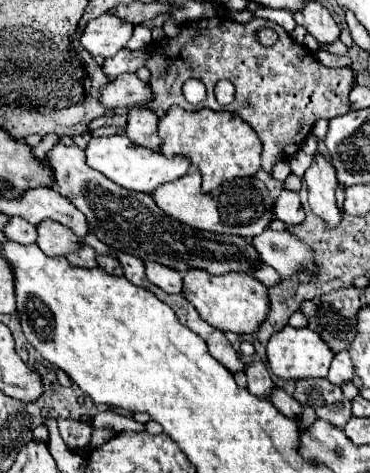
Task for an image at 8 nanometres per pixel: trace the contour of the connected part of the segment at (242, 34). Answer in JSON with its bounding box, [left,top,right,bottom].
[147,17,351,171]

